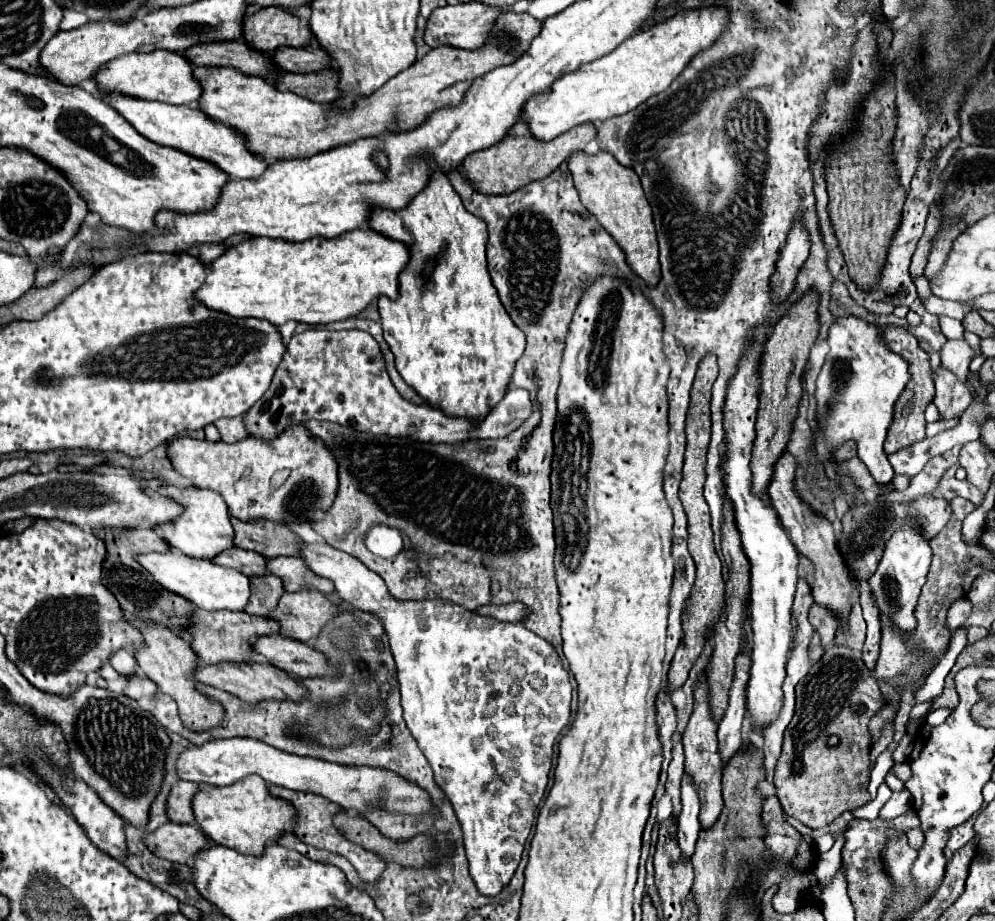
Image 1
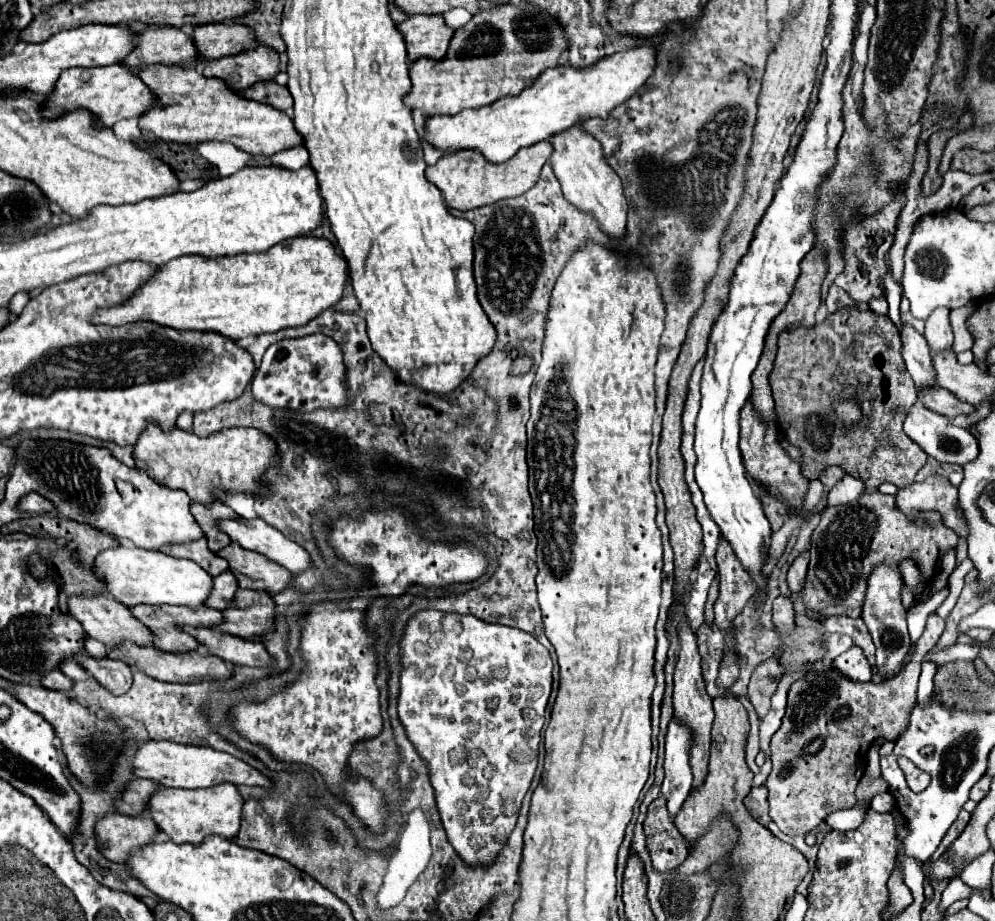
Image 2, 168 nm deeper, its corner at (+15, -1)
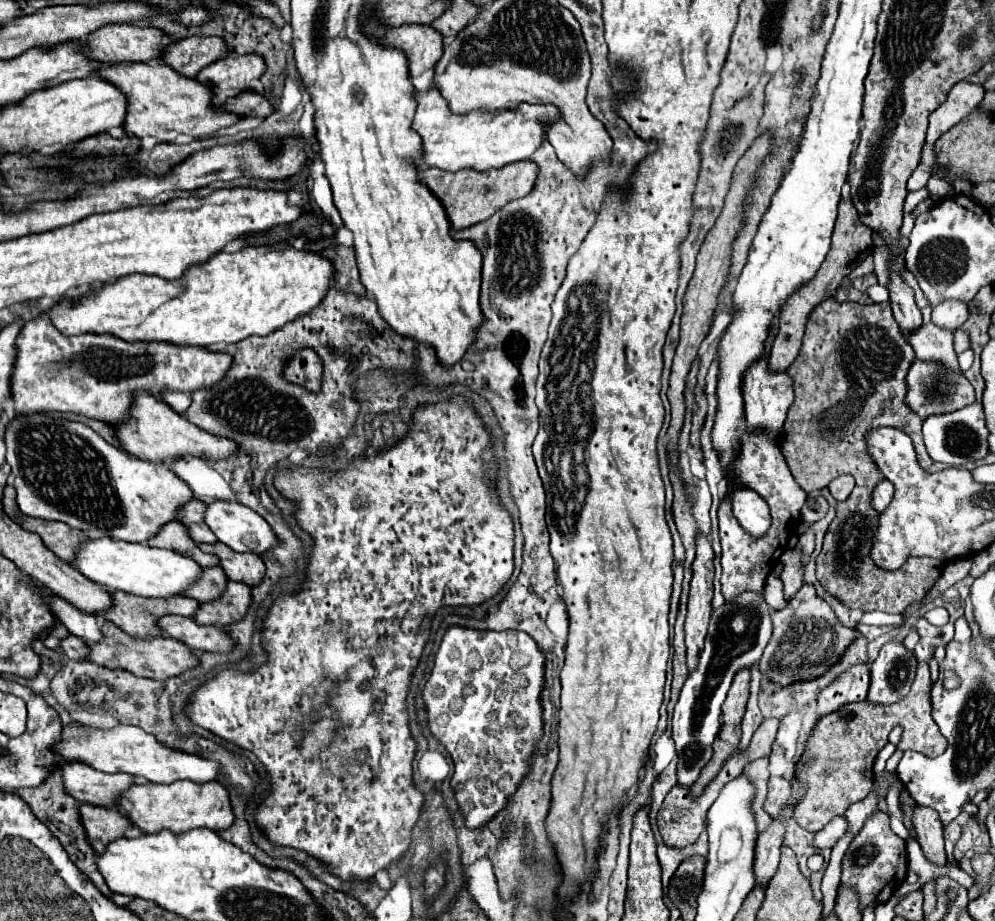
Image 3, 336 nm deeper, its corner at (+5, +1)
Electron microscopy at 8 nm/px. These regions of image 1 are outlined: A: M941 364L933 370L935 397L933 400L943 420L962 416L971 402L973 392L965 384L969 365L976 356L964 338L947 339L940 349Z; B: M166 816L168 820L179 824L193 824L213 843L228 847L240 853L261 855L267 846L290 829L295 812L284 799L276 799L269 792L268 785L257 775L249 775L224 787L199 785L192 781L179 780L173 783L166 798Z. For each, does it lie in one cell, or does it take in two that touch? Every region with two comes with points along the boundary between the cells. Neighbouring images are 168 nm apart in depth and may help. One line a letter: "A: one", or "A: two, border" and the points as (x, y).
A: two, border (941, 364), (953, 374), (964, 382)
B: two, border (200, 785), (191, 798), (193, 823)

